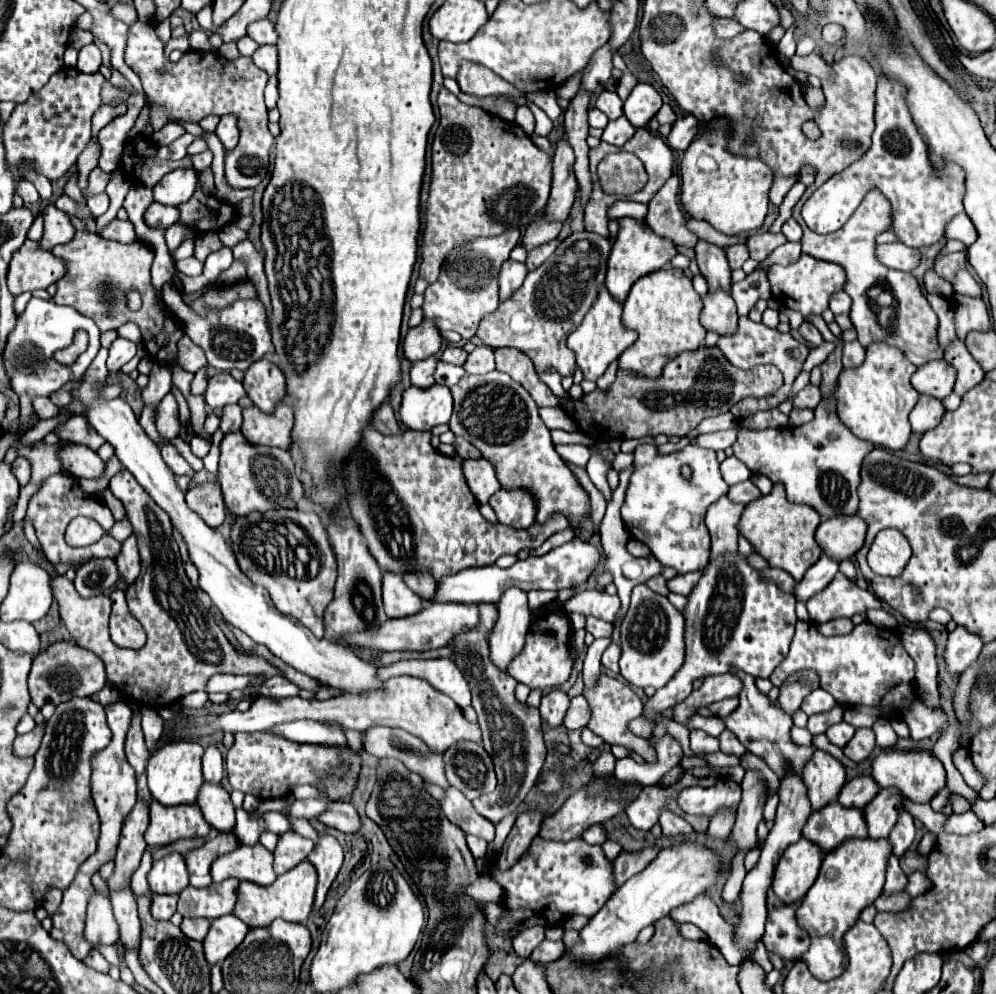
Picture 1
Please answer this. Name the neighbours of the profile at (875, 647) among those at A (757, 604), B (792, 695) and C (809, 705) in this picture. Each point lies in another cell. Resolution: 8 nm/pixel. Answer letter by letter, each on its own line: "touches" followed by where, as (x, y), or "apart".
A: touches (788, 650)
B: touches (803, 670)
C: touches (829, 693)

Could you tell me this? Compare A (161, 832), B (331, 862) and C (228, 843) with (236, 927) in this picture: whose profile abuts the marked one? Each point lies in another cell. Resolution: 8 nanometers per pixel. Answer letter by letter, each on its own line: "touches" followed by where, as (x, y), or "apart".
A: apart
B: apart
C: apart

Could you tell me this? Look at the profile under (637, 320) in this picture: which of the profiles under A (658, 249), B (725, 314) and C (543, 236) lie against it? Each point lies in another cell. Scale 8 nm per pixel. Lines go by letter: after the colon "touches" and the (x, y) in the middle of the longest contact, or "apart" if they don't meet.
A: touches (641, 277)
B: touches (700, 315)
C: apart

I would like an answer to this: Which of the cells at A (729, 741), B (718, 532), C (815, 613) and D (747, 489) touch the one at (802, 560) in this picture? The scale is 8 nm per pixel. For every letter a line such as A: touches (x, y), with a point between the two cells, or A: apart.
A: apart
B: touches (738, 521)
C: apart
D: touches (754, 501)

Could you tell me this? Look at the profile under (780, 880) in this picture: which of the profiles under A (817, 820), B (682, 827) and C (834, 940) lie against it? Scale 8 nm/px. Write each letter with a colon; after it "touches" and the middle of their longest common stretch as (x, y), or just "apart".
A: touches (813, 843)
B: apart
C: touches (814, 881)

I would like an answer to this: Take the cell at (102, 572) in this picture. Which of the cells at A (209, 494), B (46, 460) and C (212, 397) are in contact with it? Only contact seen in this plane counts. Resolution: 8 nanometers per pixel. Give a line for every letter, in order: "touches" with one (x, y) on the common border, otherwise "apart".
A: apart
B: apart
C: apart

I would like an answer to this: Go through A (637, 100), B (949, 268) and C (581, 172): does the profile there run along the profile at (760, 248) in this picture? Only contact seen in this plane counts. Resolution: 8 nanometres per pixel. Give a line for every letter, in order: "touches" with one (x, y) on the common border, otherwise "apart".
A: apart
B: apart
C: apart

